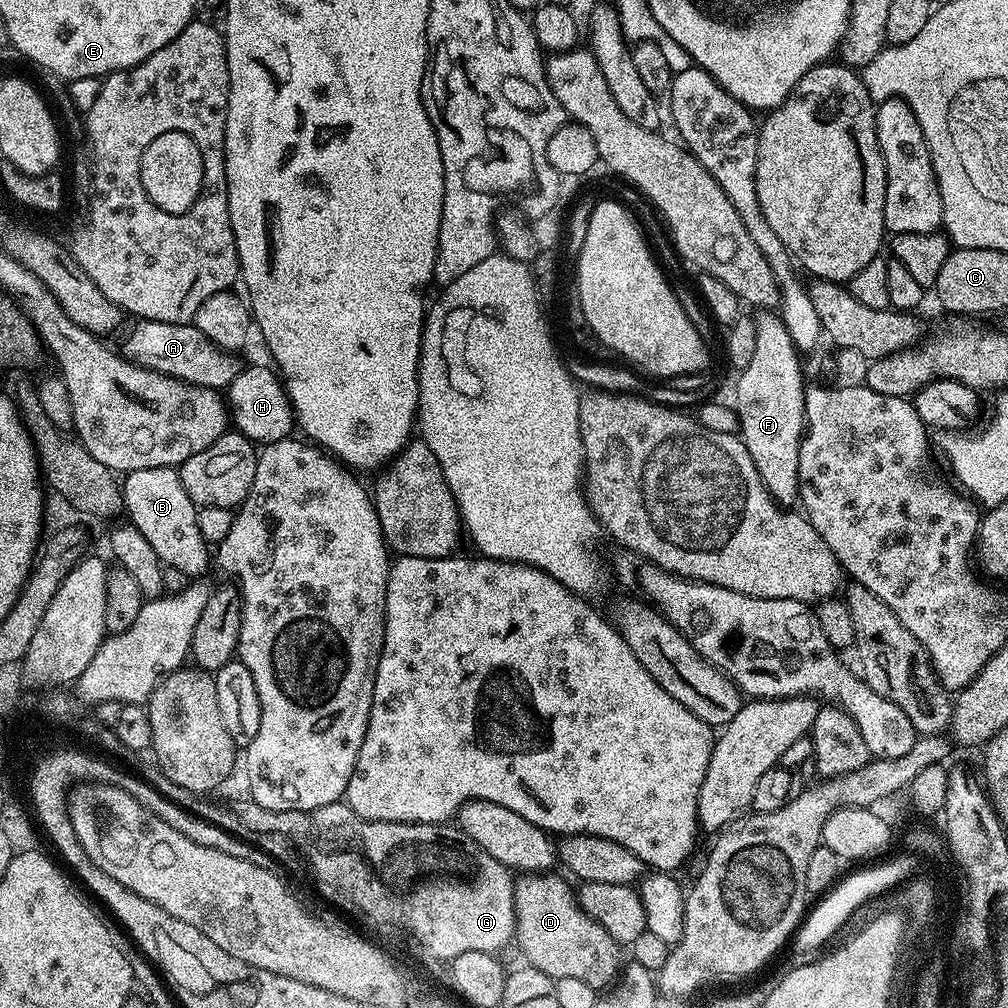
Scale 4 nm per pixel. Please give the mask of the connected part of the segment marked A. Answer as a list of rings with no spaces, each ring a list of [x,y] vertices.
[[[140,320],[135,324],[137,325],[127,334],[120,346],[121,353],[132,363],[154,369],[155,372],[165,373],[187,384],[217,390],[225,389],[227,384],[234,382],[234,378],[240,373],[241,361],[236,361],[237,357],[233,353],[217,348],[204,333],[200,332],[195,323]]]

